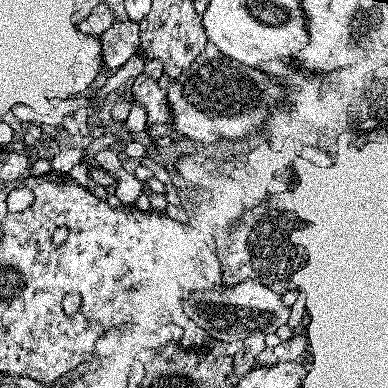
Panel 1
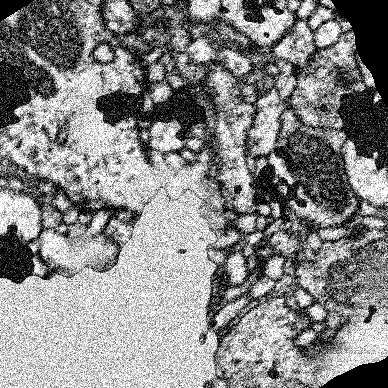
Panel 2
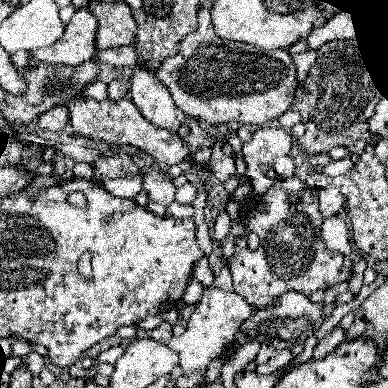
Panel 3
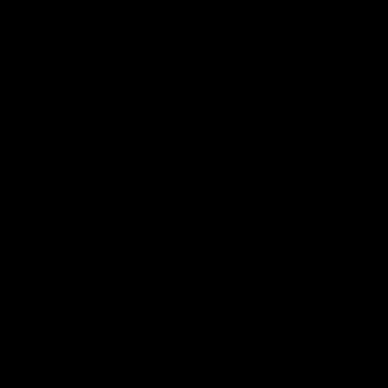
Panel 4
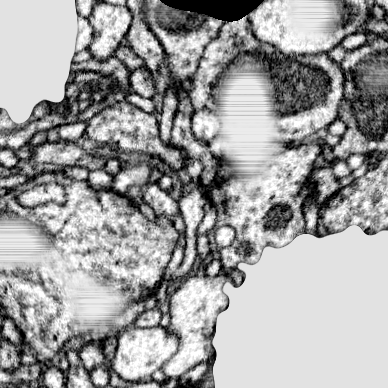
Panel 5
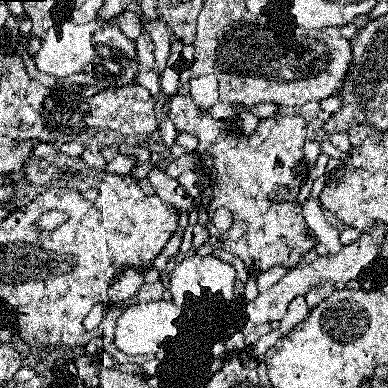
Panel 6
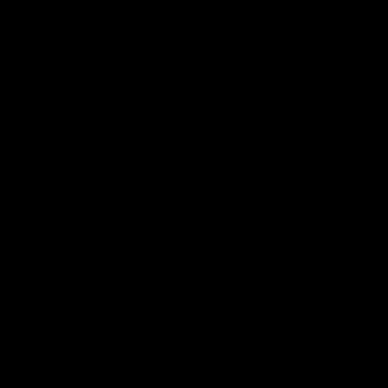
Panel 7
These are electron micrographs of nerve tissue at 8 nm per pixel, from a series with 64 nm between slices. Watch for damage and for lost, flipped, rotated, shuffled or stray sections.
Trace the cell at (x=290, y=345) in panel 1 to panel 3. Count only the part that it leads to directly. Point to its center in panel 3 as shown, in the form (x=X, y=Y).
(x=332, y=342)

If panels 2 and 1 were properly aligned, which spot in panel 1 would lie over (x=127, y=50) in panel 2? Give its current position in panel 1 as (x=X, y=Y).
(x=35, y=181)

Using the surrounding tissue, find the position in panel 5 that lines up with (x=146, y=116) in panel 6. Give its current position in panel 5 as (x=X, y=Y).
(x=148, y=136)

